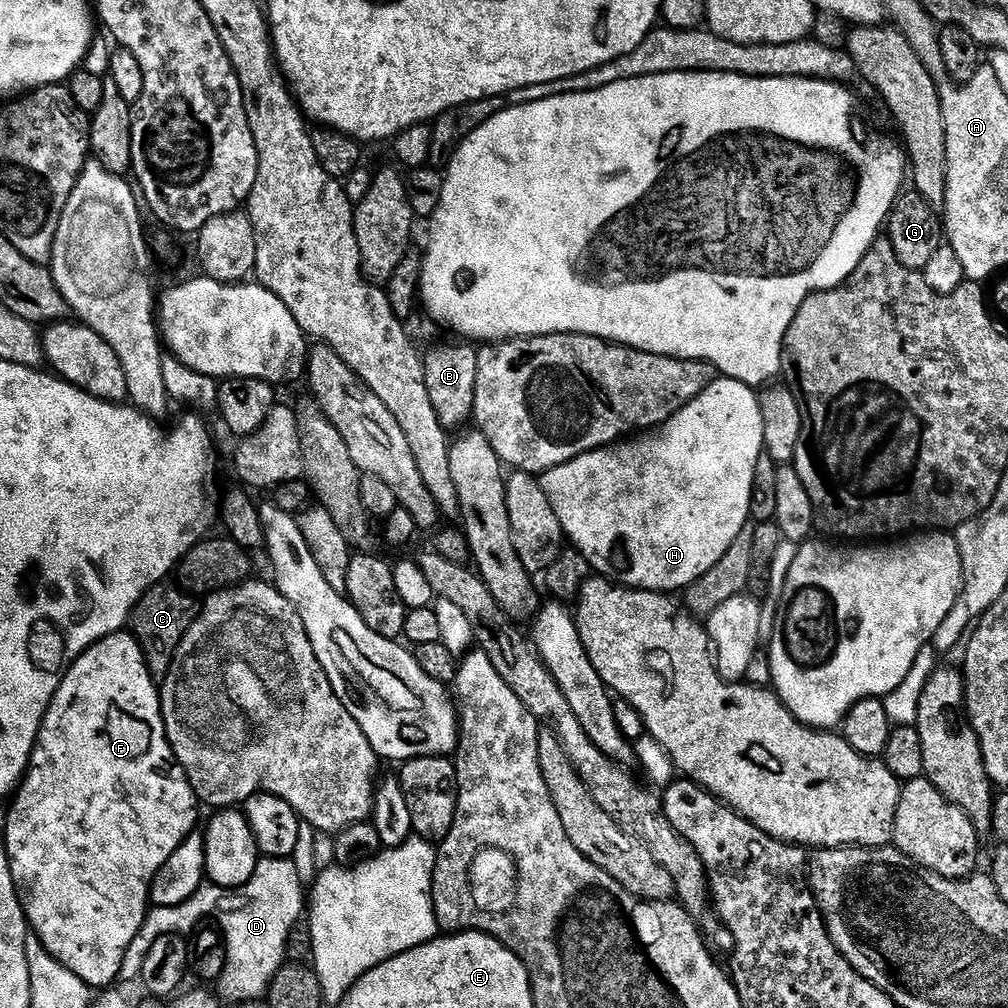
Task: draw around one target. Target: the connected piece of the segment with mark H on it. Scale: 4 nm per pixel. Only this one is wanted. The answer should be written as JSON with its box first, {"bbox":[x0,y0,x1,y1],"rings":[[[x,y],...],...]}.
{"bbox":[538,378,763,594],"rings":[[[717,378],[710,386],[706,386],[706,390],[702,390],[702,394],[698,394],[698,398],[694,398],[686,406],[682,406],[682,410],[674,413],[659,428],[633,435],[631,438],[621,439],[617,443],[608,445],[607,448],[595,448],[594,451],[582,454],[562,466],[551,468],[549,472],[543,473],[539,477],[538,483],[544,499],[552,507],[552,512],[558,518],[571,547],[583,556],[585,565],[591,571],[593,568],[596,571],[593,573],[597,577],[611,580],[626,588],[676,594],[693,584],[698,578],[702,578],[702,574],[706,574],[706,570],[710,570],[710,566],[714,566],[714,562],[718,562],[718,558],[722,558],[726,554],[726,550],[730,550],[734,538],[738,538],[738,534],[742,534],[742,530],[749,527],[750,494],[754,486],[758,458],[763,452],[762,410],[760,409],[760,397],[754,391],[753,385],[727,378]]]}

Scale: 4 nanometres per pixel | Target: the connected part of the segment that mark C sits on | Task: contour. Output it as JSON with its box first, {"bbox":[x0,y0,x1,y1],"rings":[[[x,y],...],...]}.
{"bbox":[130,586,198,682],"rings":[[[157,586],[149,588],[147,594],[134,606],[132,615],[130,617],[130,631],[135,636],[136,641],[140,643],[140,649],[144,655],[144,661],[148,667],[148,673],[152,675],[153,680],[163,682],[166,674],[172,665],[172,659],[176,653],[176,648],[182,642],[182,638],[186,634],[186,630],[190,630],[192,621],[196,618],[198,611],[198,604],[193,597],[189,596],[187,592],[179,590],[177,587],[164,588],[168,586]]]}

